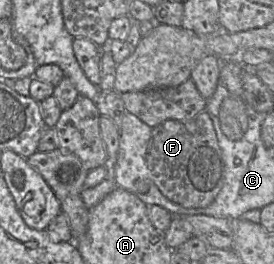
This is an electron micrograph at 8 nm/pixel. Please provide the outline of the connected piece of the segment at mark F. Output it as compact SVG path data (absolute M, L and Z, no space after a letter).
M203 111L190 120L167 120L152 128L146 164L152 181L169 200L185 208L205 208L223 186L225 163L212 119Z

